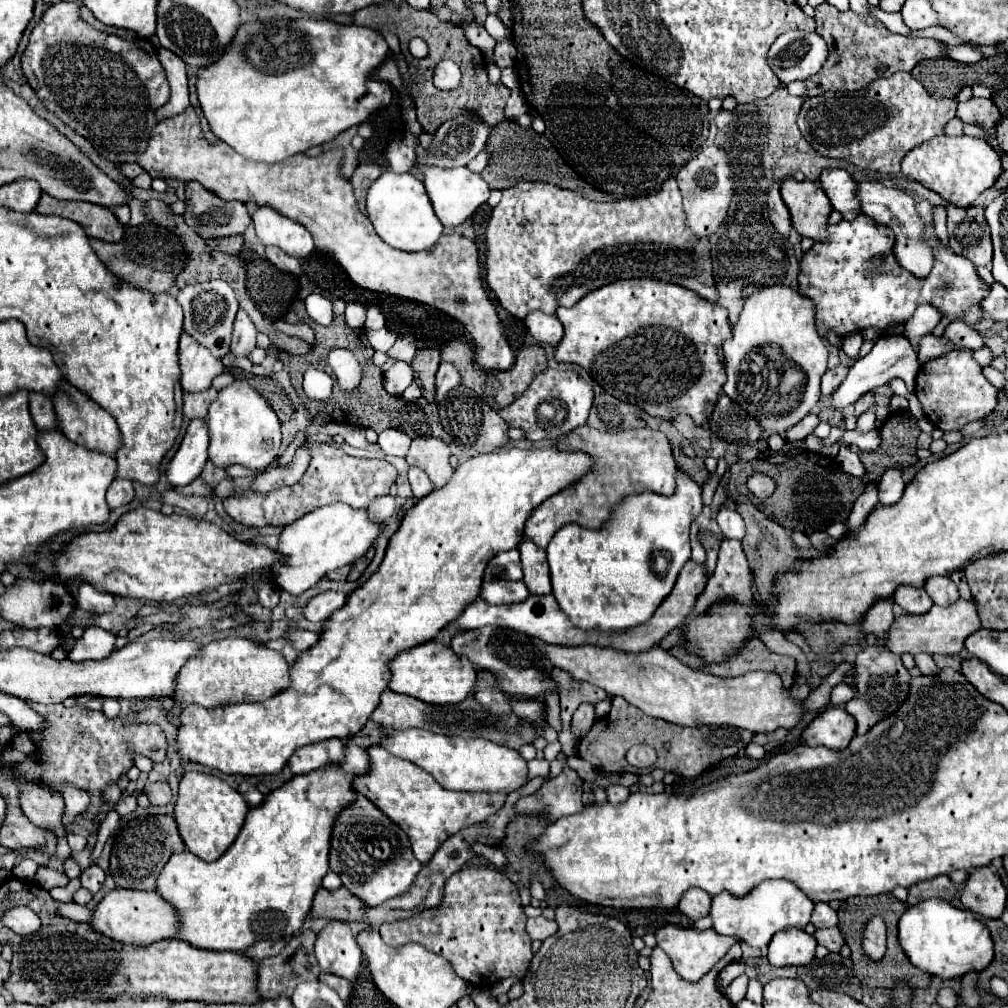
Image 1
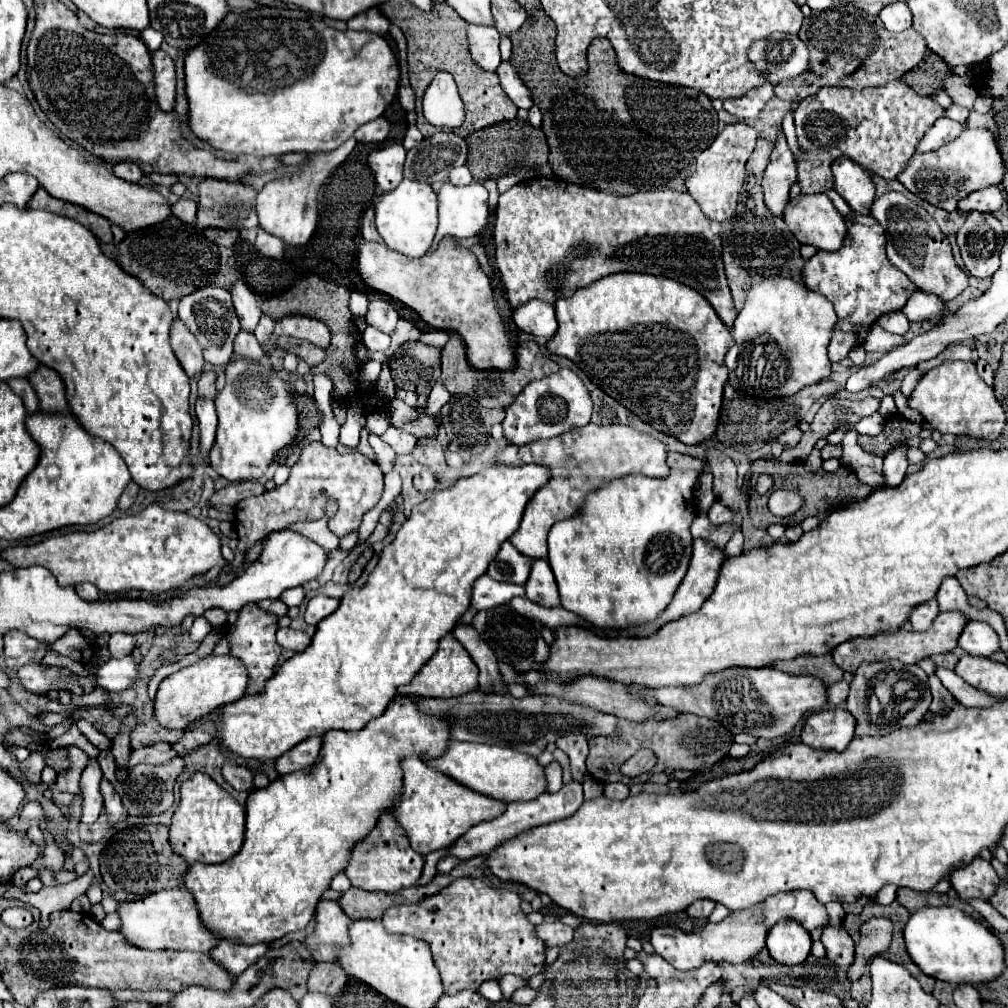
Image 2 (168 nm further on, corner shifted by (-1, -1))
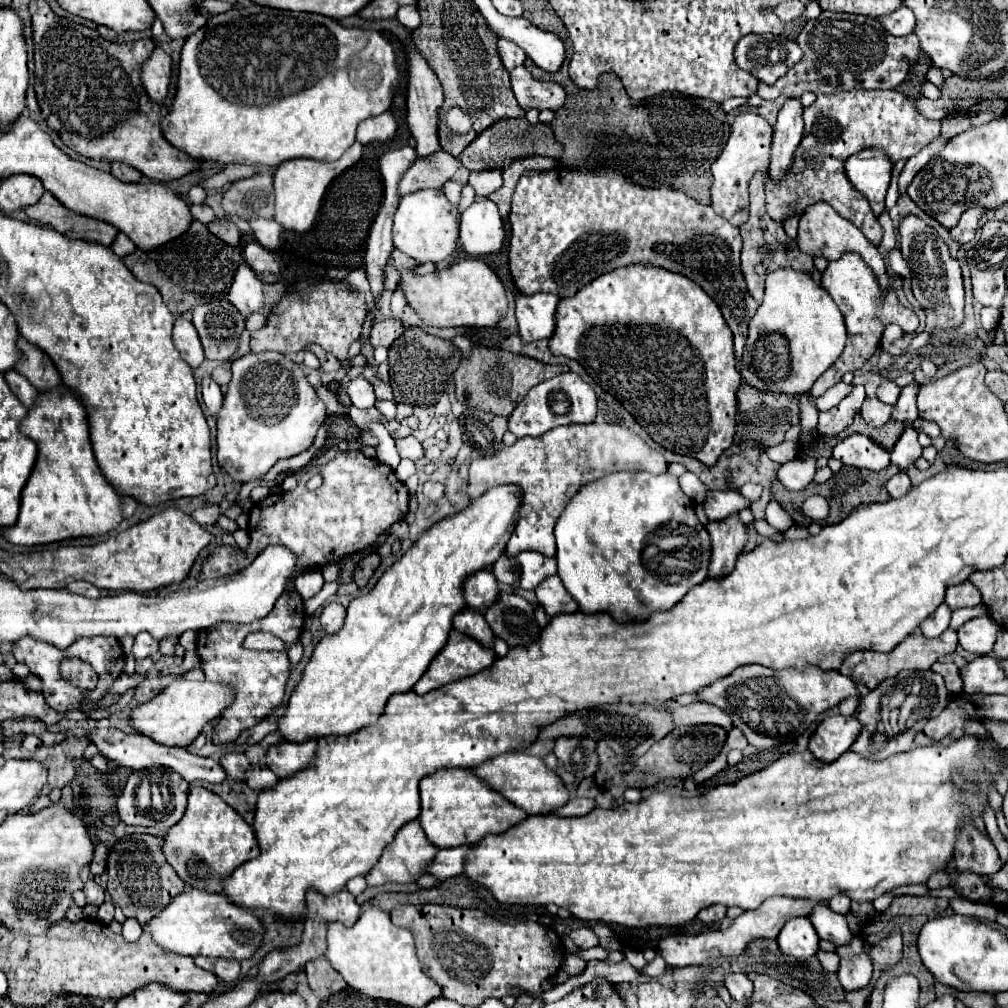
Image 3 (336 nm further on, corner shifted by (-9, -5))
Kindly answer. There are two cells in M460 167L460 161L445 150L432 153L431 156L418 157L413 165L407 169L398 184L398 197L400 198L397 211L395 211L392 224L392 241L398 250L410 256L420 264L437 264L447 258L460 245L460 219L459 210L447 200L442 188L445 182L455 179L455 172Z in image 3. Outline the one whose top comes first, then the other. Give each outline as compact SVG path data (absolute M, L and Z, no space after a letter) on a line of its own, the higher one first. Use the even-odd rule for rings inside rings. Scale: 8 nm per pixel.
M445 150L418 157L402 176L398 184L398 197L403 198L419 190L440 189L445 182L455 179L459 167L460 161Z
M425 189L400 198L392 224L392 241L398 250L420 264L437 264L460 245L459 210L441 189Z

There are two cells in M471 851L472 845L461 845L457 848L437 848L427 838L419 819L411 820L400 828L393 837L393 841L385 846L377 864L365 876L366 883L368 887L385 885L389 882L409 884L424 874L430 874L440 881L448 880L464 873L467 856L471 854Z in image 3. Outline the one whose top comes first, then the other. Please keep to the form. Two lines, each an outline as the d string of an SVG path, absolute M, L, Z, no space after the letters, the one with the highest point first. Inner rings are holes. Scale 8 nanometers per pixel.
M419 819L411 820L411 822L407 822L400 828L393 837L393 841L385 846L377 864L365 876L366 883L368 887L385 885L389 882L413 883L416 878L424 875L425 867L428 867L429 863L434 860L438 850L439 848L427 838Z
M461 845L457 848L442 848L437 851L434 860L425 867L424 874L430 874L437 880L444 881L464 873L467 856L471 854L472 845Z

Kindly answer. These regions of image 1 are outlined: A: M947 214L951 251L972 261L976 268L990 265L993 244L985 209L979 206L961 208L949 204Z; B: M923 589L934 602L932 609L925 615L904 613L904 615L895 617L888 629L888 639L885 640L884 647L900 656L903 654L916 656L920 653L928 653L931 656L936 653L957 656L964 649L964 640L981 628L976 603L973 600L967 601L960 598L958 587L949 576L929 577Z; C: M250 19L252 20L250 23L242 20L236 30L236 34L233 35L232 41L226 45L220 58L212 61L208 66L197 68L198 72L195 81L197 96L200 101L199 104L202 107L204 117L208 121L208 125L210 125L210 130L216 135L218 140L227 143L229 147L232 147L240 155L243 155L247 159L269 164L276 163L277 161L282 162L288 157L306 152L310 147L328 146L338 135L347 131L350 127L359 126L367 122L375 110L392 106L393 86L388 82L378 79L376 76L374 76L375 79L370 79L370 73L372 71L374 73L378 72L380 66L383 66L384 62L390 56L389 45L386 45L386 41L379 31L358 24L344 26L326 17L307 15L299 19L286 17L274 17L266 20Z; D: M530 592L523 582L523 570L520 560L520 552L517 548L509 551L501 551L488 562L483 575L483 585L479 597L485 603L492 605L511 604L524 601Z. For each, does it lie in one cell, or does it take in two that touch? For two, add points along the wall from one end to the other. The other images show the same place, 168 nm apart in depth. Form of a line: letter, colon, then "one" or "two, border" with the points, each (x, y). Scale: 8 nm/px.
A: one
B: two, border (960, 598), (947, 606), (934, 604)
C: one
D: two, border (522, 580), (497, 579), (483, 582)

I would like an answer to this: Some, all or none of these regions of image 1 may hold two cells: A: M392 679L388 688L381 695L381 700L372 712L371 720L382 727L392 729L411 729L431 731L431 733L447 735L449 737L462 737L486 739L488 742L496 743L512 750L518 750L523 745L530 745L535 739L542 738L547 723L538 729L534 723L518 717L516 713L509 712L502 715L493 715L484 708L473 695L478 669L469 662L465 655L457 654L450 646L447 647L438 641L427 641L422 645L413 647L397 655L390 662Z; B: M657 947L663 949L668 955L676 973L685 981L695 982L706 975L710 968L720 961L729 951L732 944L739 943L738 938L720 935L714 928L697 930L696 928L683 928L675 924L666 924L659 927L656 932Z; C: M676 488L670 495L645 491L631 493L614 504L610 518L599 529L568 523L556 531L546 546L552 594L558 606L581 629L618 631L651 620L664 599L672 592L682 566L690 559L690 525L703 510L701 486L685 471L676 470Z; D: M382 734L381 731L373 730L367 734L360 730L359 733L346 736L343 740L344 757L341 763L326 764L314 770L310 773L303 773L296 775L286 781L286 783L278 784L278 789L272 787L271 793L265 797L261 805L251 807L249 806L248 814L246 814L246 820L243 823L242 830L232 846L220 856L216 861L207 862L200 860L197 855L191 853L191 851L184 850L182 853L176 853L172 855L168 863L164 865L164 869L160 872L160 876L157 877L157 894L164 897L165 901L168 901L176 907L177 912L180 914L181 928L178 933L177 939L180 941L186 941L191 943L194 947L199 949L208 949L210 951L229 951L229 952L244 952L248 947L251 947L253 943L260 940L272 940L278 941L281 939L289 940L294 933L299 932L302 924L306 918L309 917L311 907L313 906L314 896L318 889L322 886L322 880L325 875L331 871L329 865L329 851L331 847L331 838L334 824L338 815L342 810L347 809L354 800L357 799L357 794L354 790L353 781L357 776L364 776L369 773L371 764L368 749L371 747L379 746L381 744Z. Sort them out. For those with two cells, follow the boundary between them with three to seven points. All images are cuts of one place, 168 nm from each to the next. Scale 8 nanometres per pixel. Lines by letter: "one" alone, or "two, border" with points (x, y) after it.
A: two, border (388, 688), (396, 692), (415, 696), (426, 702), (438, 704), (458, 702), (471, 693)
B: one
C: one
D: one

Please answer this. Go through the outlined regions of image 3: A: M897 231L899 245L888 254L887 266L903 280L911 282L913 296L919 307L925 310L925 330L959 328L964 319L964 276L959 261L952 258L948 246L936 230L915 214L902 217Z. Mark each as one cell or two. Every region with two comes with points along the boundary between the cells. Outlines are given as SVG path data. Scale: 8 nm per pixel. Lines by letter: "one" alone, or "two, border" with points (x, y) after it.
A: two, border (897, 248), (910, 269), (910, 281)

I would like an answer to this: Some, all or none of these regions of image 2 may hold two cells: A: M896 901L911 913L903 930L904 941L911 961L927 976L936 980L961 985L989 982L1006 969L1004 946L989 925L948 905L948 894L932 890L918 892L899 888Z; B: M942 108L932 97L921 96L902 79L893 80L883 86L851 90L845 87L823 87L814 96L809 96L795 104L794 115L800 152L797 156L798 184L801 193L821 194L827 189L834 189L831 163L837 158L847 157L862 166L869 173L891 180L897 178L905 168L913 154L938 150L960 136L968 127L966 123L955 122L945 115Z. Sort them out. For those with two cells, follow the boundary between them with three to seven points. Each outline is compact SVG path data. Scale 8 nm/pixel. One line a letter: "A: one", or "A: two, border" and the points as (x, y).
A: two, border (947, 905), (924, 905), (911, 913)
B: two, border (945, 116), (942, 115), (930, 127), (918, 142), (915, 149), (916, 152)

